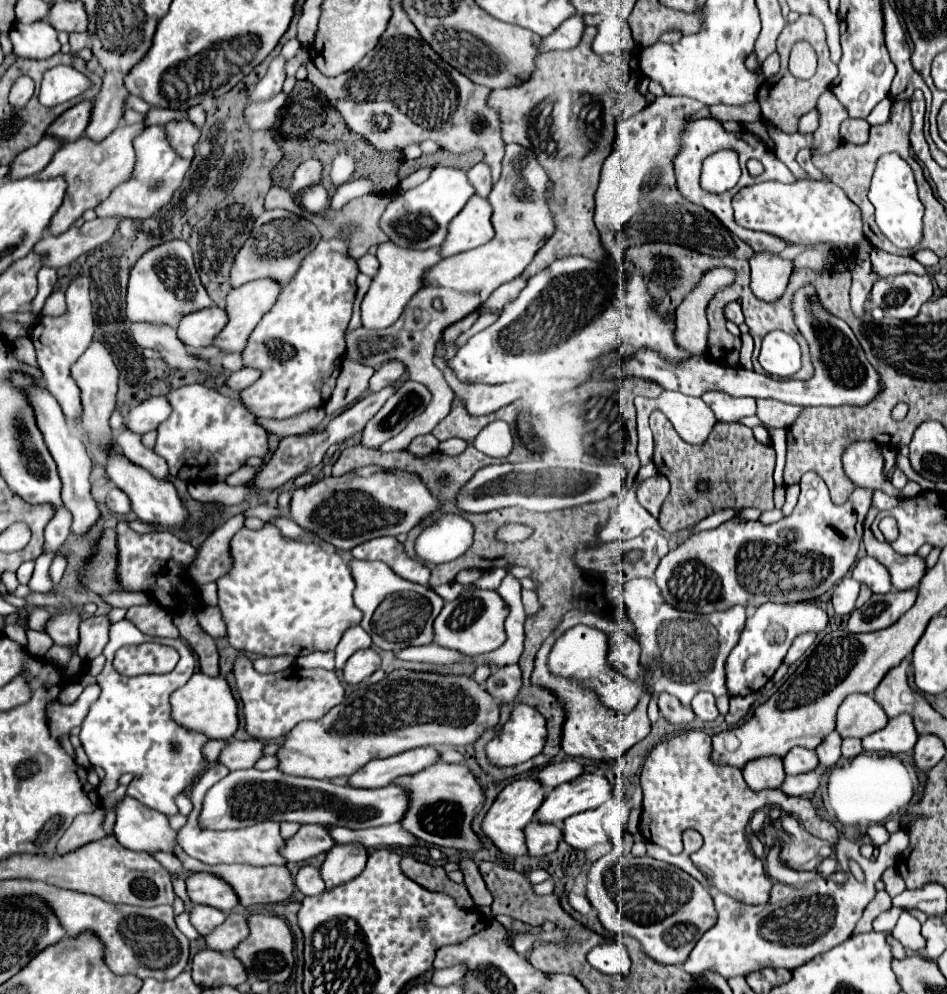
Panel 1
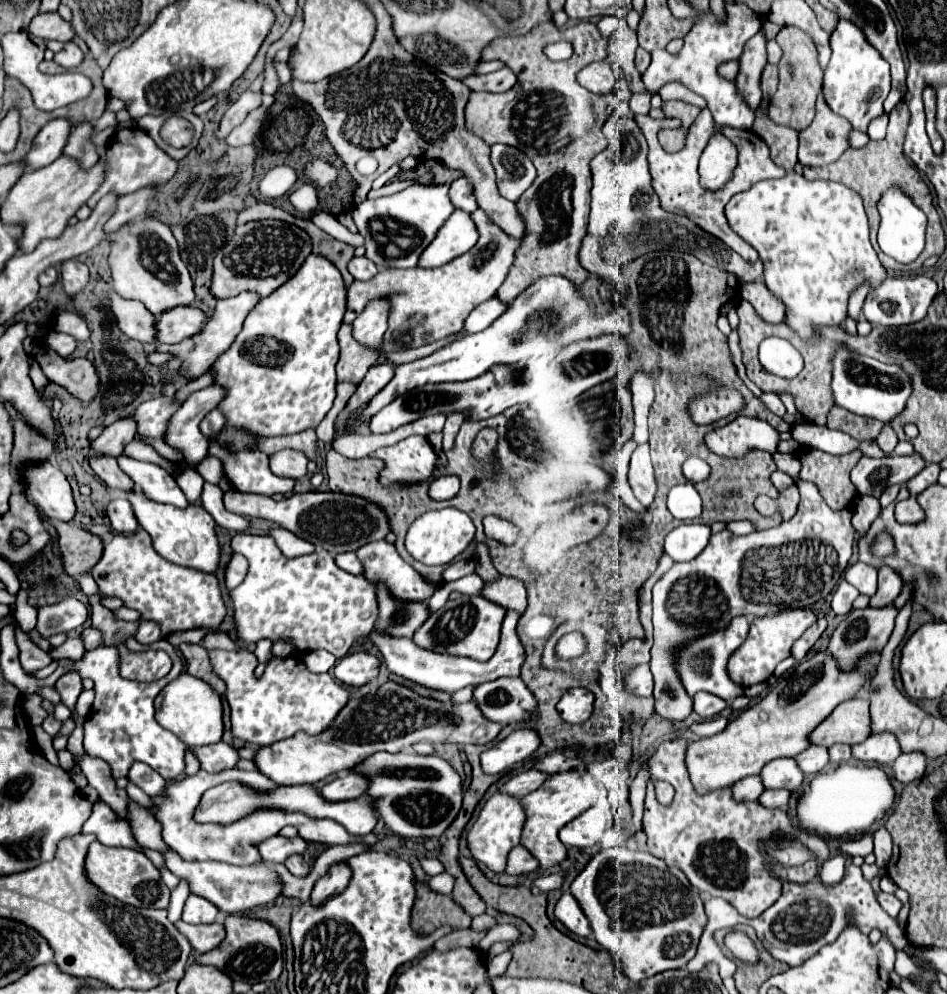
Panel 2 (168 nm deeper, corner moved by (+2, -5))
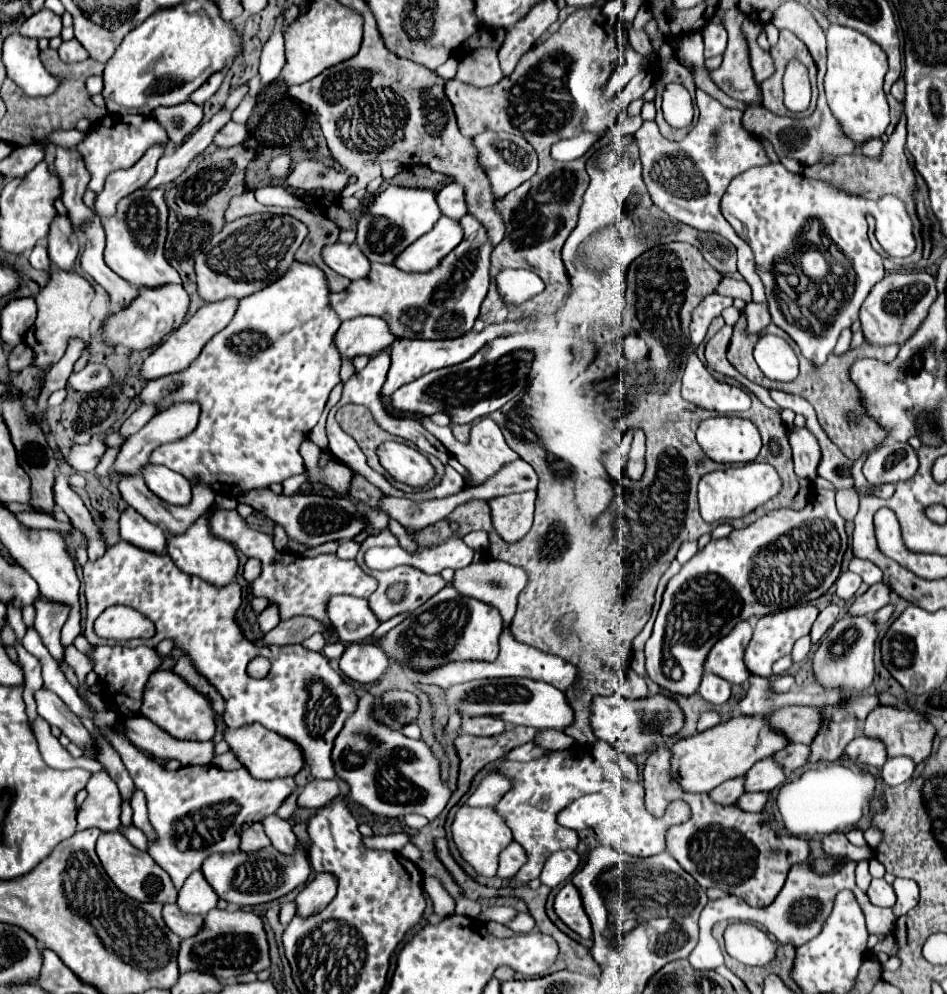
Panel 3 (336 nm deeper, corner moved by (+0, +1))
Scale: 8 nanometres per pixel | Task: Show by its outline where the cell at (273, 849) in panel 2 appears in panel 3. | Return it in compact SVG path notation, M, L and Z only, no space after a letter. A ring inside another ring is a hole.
M252 823L240 833L240 851L252 853L252 851L260 851L266 845L268 845L268 837L264 835L260 823Z

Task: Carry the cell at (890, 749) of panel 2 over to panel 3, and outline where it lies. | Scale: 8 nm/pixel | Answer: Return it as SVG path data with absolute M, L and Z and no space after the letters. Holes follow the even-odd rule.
M856 737L848 743L846 747L846 757L854 763L860 765L870 765L880 769L886 763L886 751L884 745L878 739L870 739L870 737Z

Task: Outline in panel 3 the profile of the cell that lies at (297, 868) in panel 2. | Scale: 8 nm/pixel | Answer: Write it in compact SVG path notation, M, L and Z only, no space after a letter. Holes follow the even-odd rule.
M274 813L274 815L264 817L260 823L262 823L264 833L268 835L270 843L272 843L278 851L282 851L282 853L286 853L286 855L290 855L290 853L294 851L294 847L296 847L296 835L292 833L292 825L290 825L286 819L280 819L280 817Z

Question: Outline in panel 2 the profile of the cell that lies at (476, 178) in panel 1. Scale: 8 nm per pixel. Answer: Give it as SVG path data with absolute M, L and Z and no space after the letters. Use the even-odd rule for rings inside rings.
M460 177L450 185L450 199L454 201L456 209L462 209L466 213L472 213L478 209L478 203L474 197L474 187L466 177Z

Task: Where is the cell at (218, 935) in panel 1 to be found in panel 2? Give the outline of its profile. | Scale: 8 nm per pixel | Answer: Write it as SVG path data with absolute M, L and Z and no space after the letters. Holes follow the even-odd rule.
M178 921L176 927L190 941L192 949L196 949L196 953L200 953L200 955L220 947L220 943L226 937L226 929L220 921L212 923L212 925L188 925L184 921Z

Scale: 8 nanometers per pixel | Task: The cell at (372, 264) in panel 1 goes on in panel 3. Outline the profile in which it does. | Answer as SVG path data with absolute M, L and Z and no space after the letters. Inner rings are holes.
M332 243L322 247L322 259L324 263L336 271L338 275L354 281L364 279L370 271L370 261L364 257L364 253L354 243Z

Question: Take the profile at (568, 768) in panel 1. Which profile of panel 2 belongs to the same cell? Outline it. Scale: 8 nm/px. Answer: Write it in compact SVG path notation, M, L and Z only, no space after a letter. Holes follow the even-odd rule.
M528 769L528 771L516 773L508 783L504 783L504 787L500 791L514 795L514 797L524 797L524 795L532 793L534 789L538 789L548 777L550 777L550 773L544 773L538 769Z

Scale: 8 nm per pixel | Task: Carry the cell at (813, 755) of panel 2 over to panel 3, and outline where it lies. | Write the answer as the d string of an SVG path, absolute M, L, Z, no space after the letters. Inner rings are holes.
M790 743L782 751L774 753L772 759L780 761L780 767L786 767L788 773L790 773L790 771L796 771L798 767L802 767L802 765L808 763L808 747L806 745L794 745L794 743Z

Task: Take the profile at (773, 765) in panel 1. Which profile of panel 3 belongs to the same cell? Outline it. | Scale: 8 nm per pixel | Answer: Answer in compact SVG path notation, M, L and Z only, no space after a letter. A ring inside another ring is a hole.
M730 779L728 783L722 783L720 787L712 789L708 795L712 797L714 803L720 805L734 805L736 799L740 797L740 793L744 793L744 779Z

